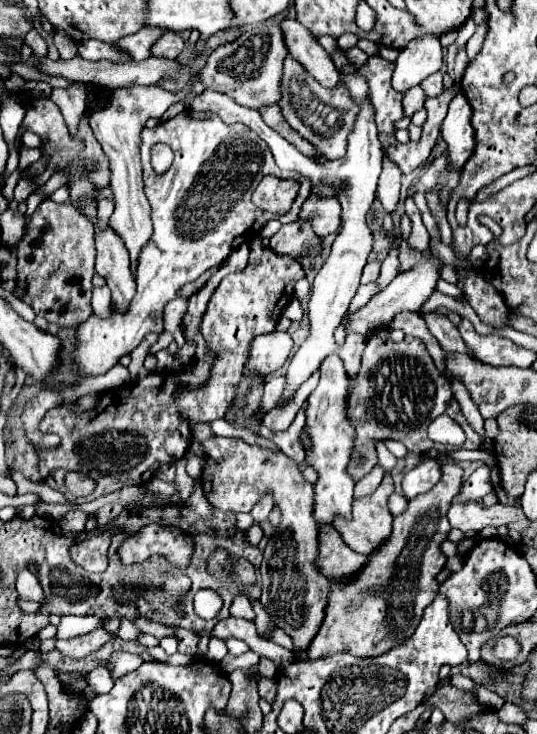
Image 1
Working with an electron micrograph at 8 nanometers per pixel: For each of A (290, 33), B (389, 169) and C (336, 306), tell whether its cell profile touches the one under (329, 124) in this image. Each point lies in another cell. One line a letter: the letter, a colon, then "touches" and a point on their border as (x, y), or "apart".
A: touches (312, 75)
B: apart
C: touches (352, 126)

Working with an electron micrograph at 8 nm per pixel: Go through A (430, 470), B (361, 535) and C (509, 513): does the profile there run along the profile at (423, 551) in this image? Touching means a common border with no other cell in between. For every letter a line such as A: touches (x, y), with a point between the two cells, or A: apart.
A: touches (432, 486)
B: touches (384, 540)
C: touches (446, 514)

